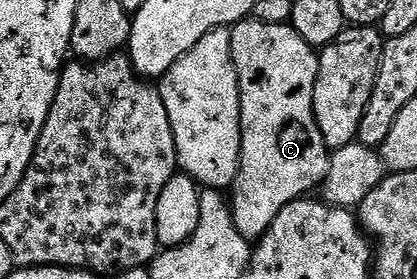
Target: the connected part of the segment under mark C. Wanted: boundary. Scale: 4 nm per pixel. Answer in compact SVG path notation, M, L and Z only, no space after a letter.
M250 17L233 24L231 30L231 57L241 90L241 155L237 179L231 186L231 210L237 232L256 241L287 204L308 196L312 187L322 186L331 151L323 141L323 133L319 133L313 112L313 90L319 73L318 52L314 47L303 41L289 23L264 23Z

